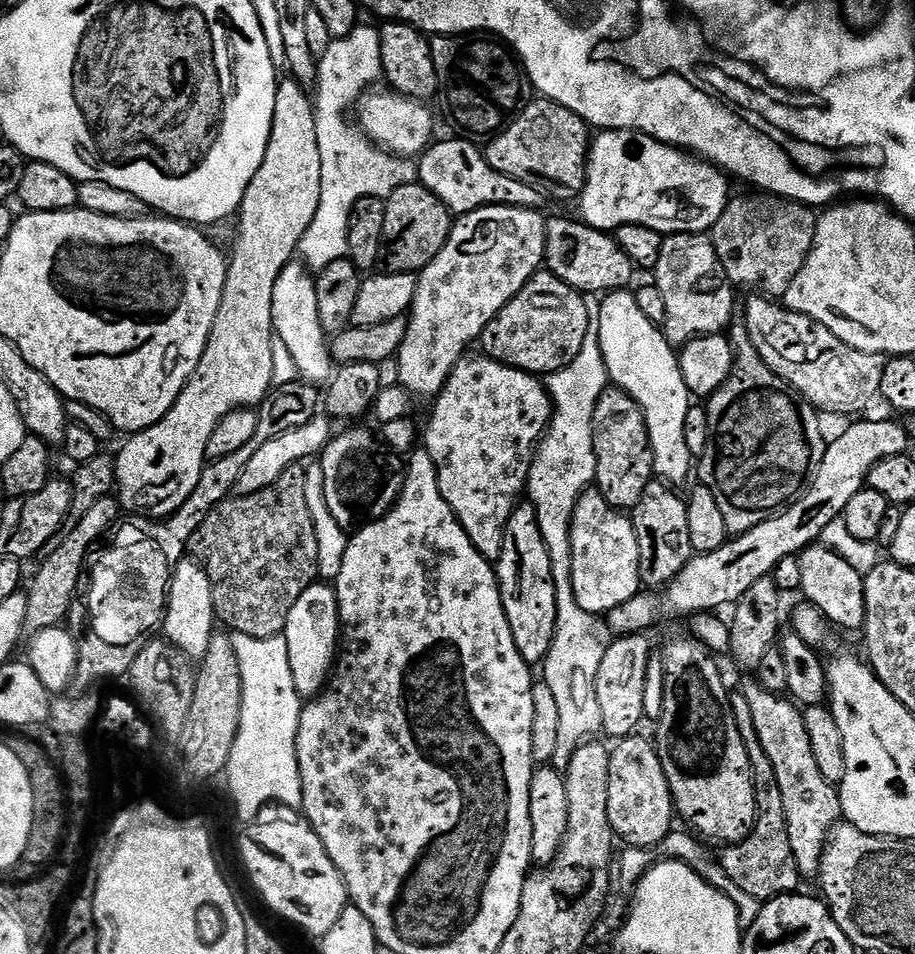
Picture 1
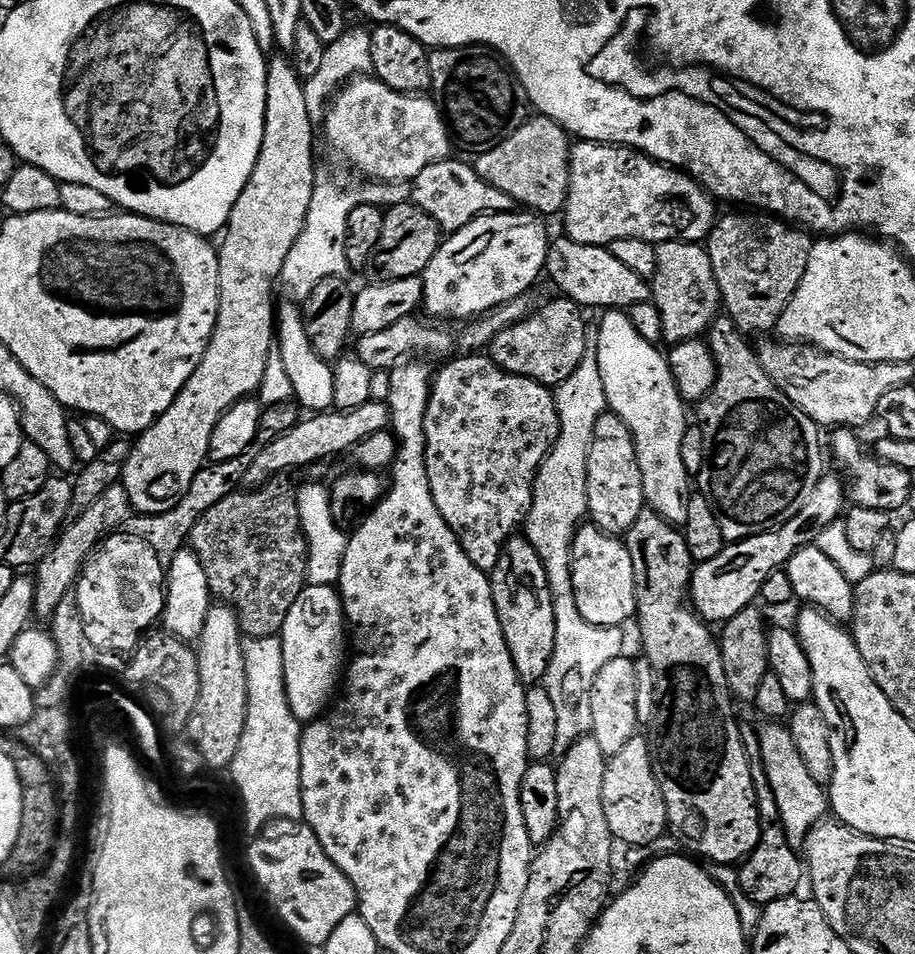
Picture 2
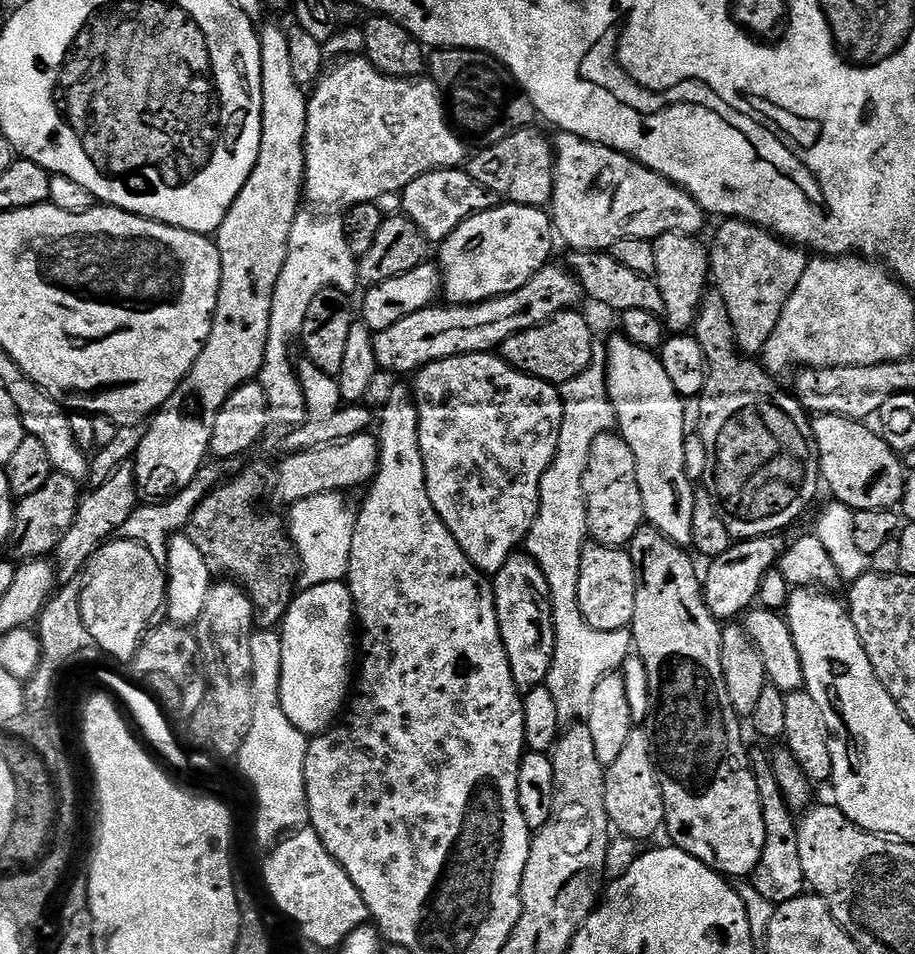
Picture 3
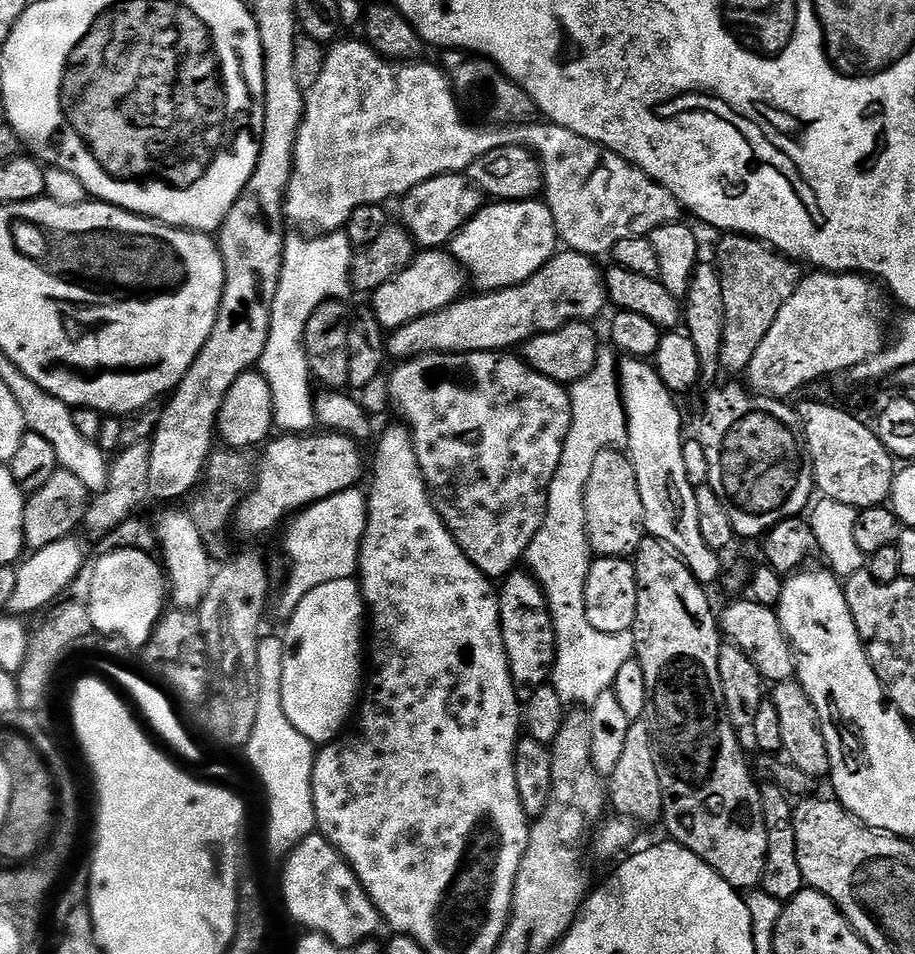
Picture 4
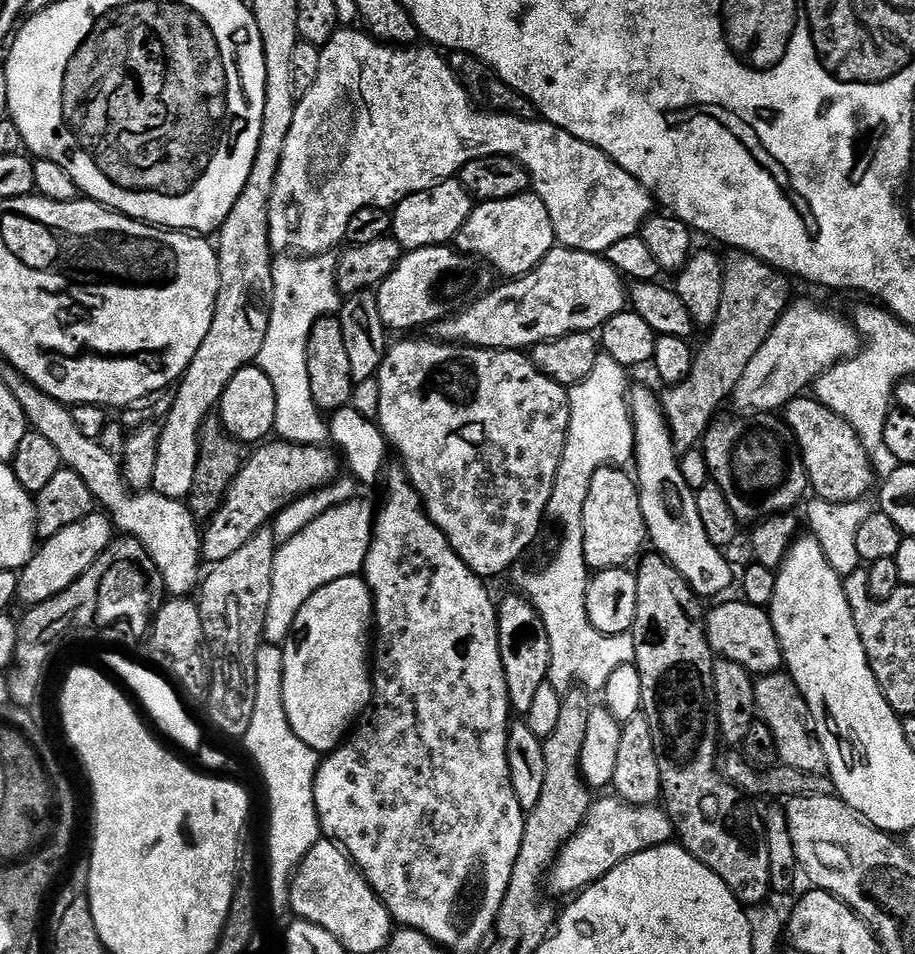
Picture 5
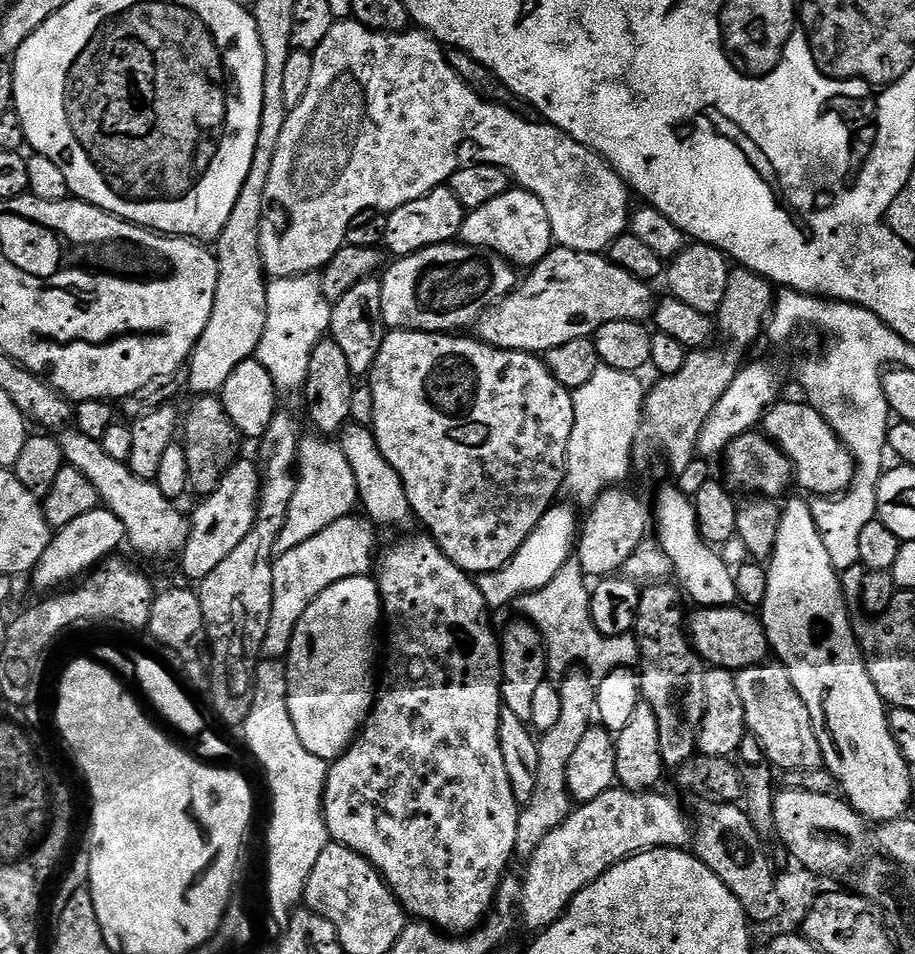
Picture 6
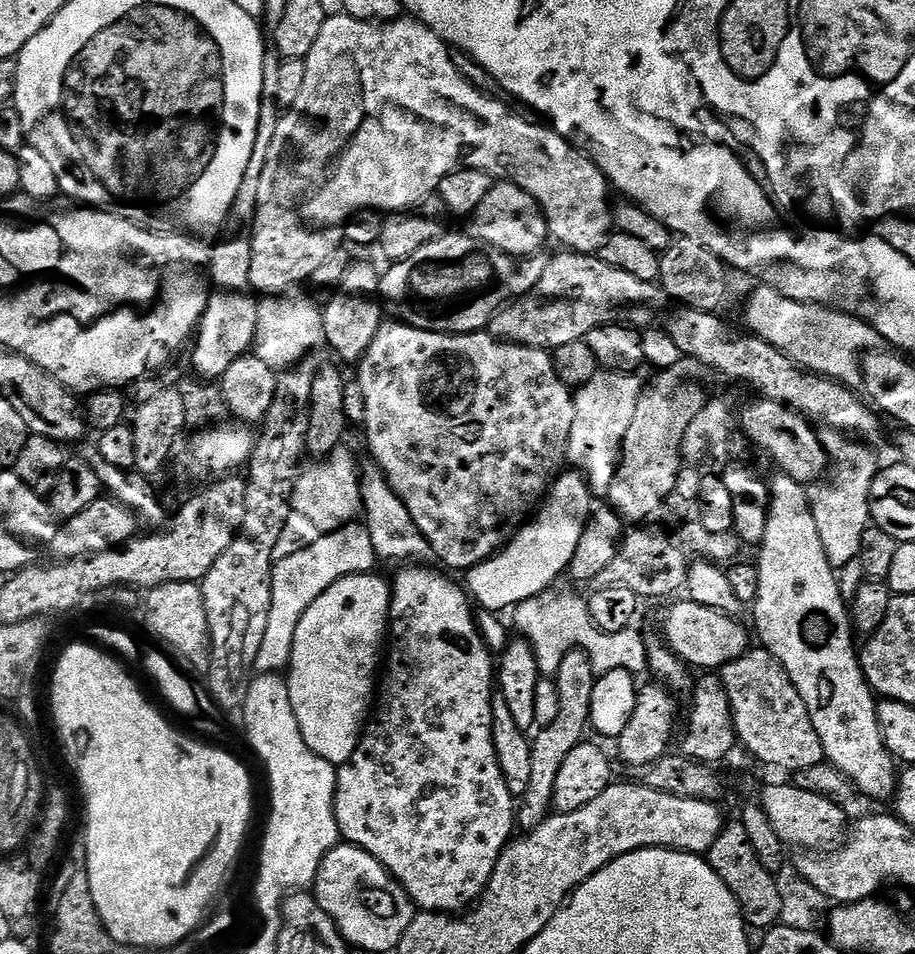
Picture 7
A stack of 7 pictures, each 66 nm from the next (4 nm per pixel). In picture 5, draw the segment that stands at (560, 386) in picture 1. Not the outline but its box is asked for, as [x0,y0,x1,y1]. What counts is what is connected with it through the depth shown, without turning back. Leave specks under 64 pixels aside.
[515,354,636,694]

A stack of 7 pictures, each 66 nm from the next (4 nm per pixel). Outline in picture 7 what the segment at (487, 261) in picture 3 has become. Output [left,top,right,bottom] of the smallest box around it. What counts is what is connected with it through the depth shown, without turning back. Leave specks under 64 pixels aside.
[470,182,549,256]

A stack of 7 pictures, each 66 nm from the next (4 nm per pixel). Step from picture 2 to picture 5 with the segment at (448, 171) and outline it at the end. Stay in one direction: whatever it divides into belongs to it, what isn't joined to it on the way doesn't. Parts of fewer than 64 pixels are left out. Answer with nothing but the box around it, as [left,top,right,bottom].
[390,179,473,252]

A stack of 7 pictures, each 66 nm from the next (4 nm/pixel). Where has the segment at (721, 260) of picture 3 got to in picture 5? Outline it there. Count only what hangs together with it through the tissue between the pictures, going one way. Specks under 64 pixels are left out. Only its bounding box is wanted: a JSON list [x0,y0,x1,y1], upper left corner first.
[662,250,790,454]

